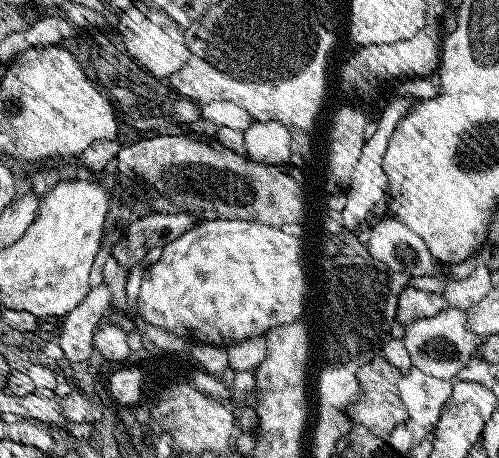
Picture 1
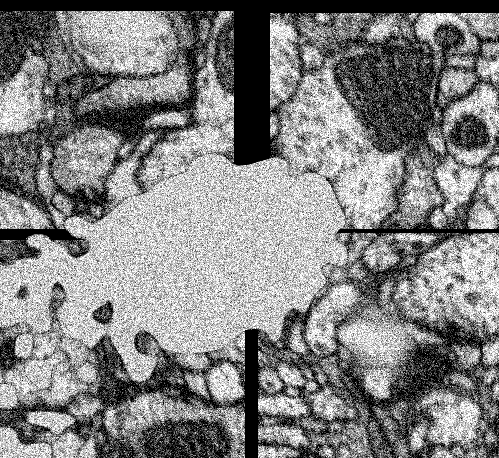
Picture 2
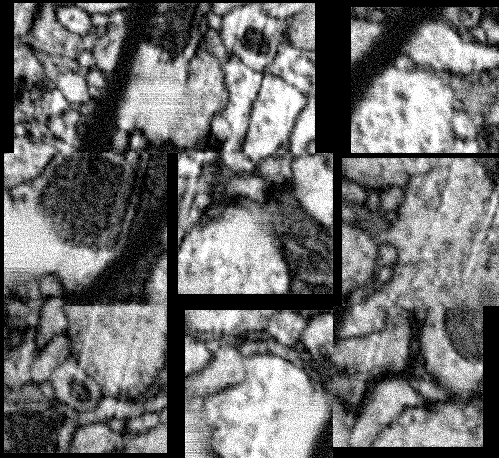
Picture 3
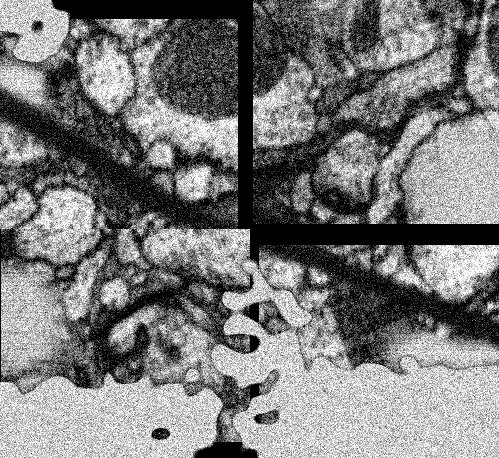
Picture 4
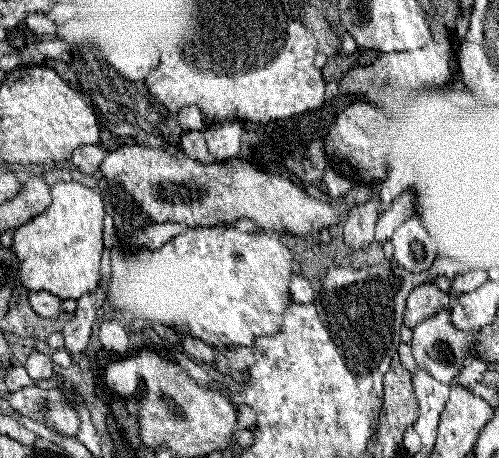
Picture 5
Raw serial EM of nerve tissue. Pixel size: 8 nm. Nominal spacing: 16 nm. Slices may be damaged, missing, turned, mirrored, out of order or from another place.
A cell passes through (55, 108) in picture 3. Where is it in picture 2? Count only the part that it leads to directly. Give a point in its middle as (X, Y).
(270, 382)

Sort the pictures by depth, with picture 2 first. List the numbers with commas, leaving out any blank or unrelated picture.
2, 1, 4, 5, 3

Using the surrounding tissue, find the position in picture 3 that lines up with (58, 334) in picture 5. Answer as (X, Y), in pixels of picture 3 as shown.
(88, 50)

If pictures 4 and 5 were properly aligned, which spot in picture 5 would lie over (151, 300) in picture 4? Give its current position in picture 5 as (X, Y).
(149, 352)

